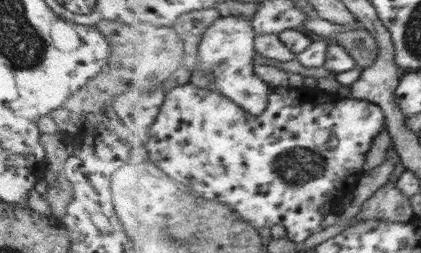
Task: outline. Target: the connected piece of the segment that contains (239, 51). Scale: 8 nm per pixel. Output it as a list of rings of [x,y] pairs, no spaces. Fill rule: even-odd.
[[[245,16],[219,18],[204,33],[203,40],[200,42],[198,64],[190,74],[191,76],[201,74],[213,80],[213,85],[207,89],[224,94],[239,105],[243,105],[247,112],[261,116],[270,107],[270,98],[275,87],[256,73],[256,36],[252,19]]]

